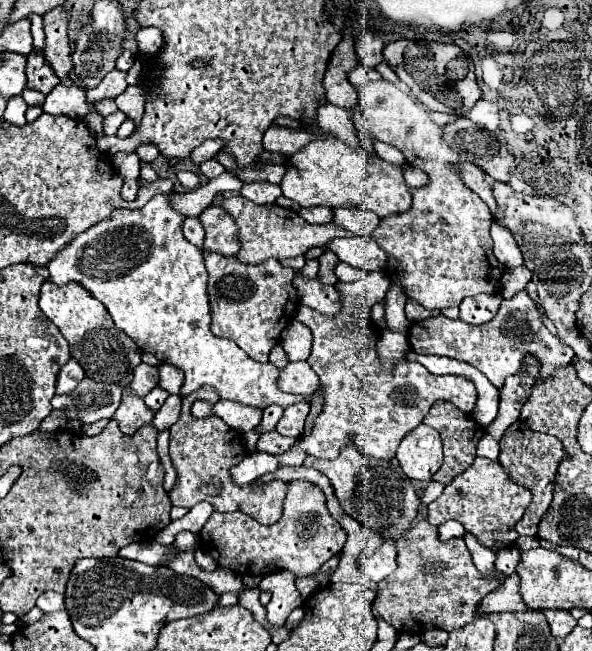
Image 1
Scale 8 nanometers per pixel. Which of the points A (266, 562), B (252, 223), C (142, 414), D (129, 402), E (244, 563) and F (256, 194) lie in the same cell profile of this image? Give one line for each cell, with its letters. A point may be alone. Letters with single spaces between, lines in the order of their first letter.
A E
B
C D
F

